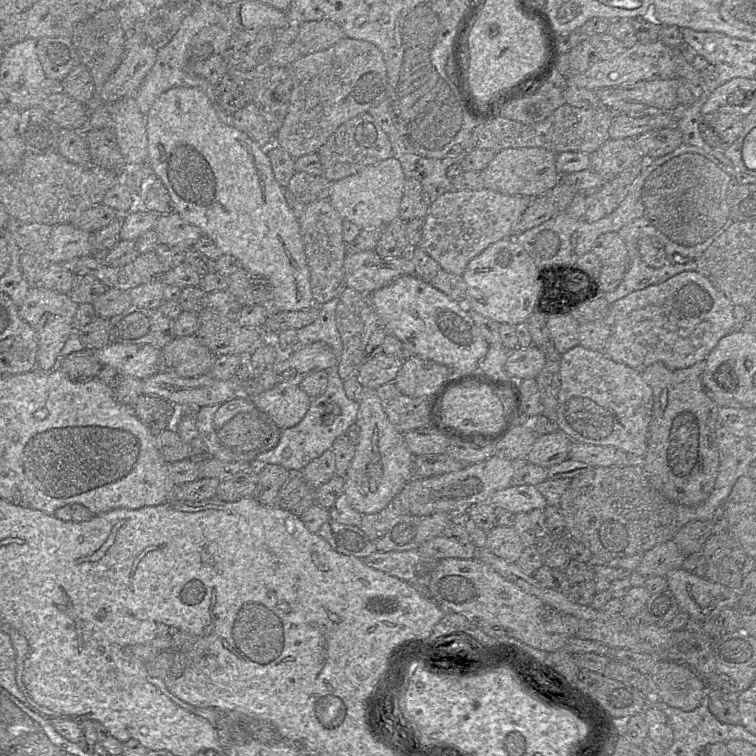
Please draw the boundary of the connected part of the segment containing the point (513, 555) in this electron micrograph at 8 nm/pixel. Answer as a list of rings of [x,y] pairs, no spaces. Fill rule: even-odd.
[[[497,526],[487,532],[486,548],[508,562],[517,563],[525,546],[514,527]]]

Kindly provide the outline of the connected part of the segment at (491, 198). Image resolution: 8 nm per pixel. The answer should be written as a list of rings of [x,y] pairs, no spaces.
[[[483,188],[476,191],[450,191],[434,200],[424,218],[418,247],[435,260],[443,271],[462,276],[468,263],[490,245],[512,238],[515,224],[533,198],[510,196]]]

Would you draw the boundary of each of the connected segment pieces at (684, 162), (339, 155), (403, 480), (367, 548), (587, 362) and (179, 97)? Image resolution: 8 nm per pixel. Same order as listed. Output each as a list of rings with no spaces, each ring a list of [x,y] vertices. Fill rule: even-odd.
[[[687,152],[657,167],[642,190],[645,216],[672,241],[694,246],[706,241],[729,220],[739,183],[708,158]]]
[[[369,113],[358,115],[342,124],[318,150],[323,176],[330,182],[354,175],[365,167],[393,157],[387,134]]]
[[[363,389],[360,396],[356,424],[361,429],[361,435],[356,445],[355,456],[345,476],[345,494],[350,505],[360,514],[374,514],[387,507],[407,483],[414,478],[415,456],[408,448],[403,433],[399,432],[390,422],[375,389]]]
[[[329,519],[317,534],[338,553],[364,560],[377,551],[366,533],[357,526],[345,525]]]
[[[579,344],[561,355],[559,373],[561,385],[557,404],[558,430],[572,441],[613,446],[626,452],[633,460],[641,460],[647,451],[653,406],[652,389],[643,380],[641,371],[615,362],[602,351],[590,350]]]
[[[174,87],[163,92],[148,110],[145,115],[145,120],[148,141],[147,164],[168,190],[173,203],[174,212],[179,214],[187,223],[198,227],[203,235],[209,237],[223,254],[228,254],[238,259],[242,264],[242,269],[248,270],[254,275],[261,276],[268,280],[271,287],[271,311],[298,311],[315,306],[299,218],[288,206],[284,195],[284,188],[282,188],[275,179],[267,155],[267,148],[259,146],[245,133],[236,129],[234,126],[224,124],[216,115],[208,97],[196,87]]]

